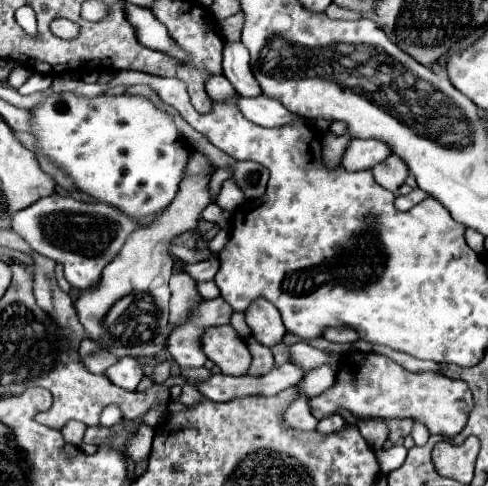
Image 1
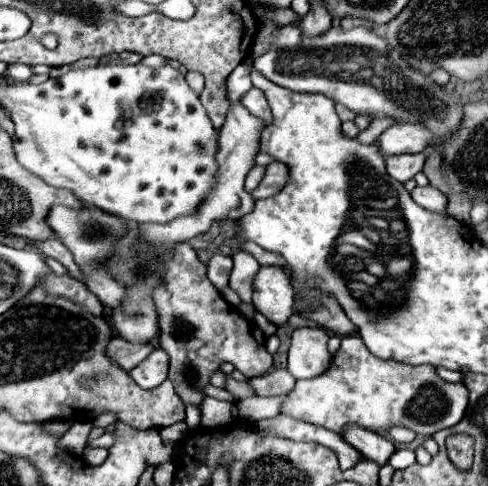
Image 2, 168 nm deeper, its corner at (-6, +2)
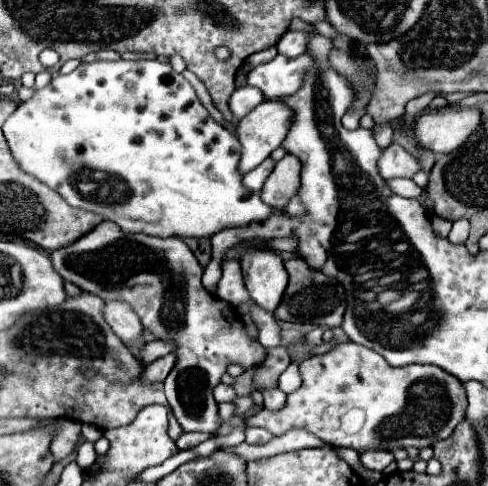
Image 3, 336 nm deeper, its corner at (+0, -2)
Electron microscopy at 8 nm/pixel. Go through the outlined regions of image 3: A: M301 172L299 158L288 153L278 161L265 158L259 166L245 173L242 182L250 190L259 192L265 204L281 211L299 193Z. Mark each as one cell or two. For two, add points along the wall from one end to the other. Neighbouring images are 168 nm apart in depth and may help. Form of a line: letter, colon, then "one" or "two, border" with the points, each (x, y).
A: two, border (276, 161), (274, 167), (264, 180), (260, 193)

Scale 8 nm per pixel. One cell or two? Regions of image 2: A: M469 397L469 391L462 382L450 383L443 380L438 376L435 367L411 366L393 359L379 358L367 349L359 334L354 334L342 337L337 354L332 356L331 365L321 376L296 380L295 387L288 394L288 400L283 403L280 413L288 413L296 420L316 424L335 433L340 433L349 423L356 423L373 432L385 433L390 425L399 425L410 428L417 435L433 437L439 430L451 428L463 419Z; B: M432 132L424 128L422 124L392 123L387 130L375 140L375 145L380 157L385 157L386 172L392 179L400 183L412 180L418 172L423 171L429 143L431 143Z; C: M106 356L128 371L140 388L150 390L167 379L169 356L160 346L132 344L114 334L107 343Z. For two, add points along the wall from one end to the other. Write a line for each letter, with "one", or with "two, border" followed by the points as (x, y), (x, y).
A: one
B: two, border (424, 152), (399, 153), (385, 157)
C: two, border (157, 346), (143, 359), (128, 371)

